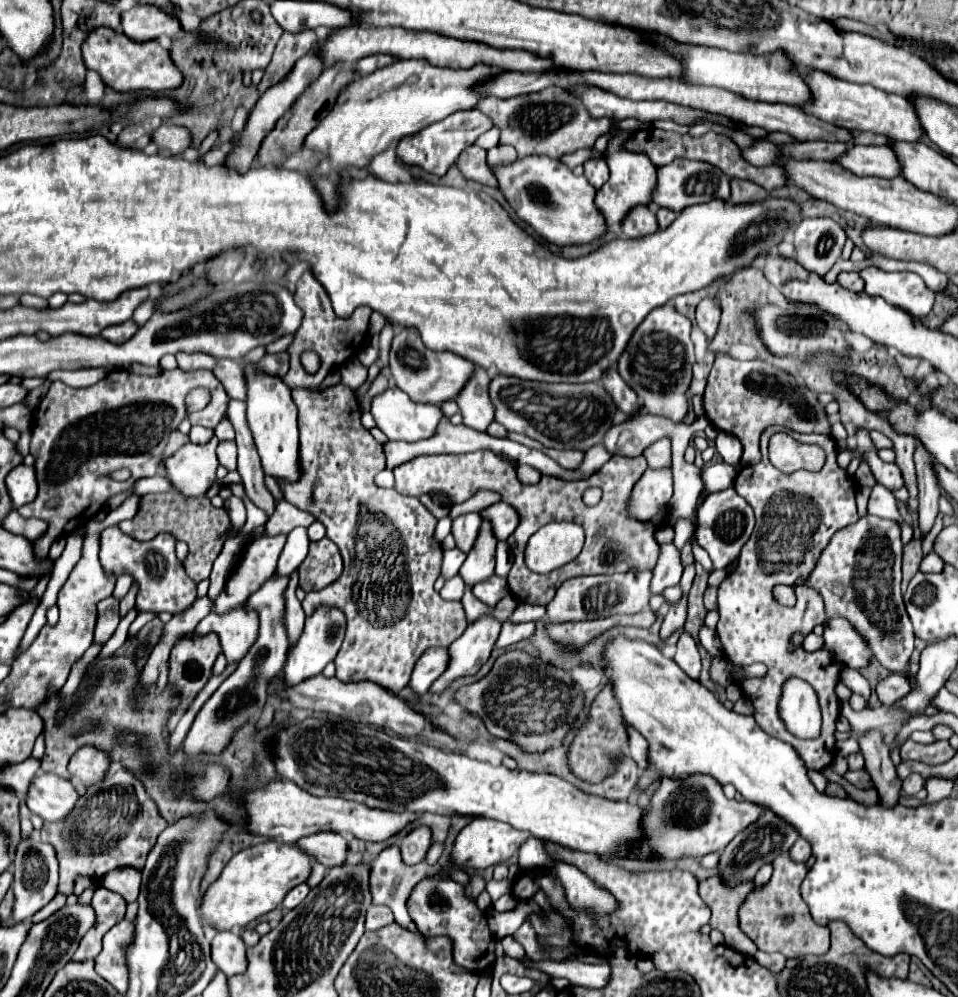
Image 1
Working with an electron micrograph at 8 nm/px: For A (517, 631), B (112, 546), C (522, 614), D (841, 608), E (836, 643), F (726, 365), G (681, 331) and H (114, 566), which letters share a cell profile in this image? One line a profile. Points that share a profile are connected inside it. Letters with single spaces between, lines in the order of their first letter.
A
B H
C
D
E
F
G

